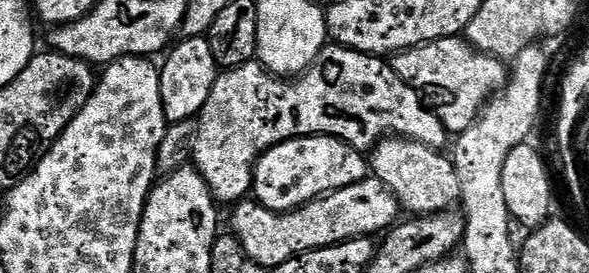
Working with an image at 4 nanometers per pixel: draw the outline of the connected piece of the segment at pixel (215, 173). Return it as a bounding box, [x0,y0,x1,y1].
[191,43,451,203]

